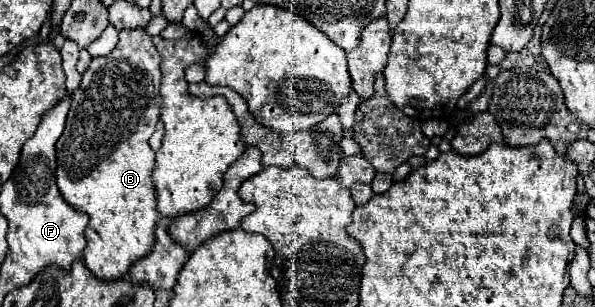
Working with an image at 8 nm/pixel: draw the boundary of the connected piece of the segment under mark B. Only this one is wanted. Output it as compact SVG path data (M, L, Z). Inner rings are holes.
M134 29L134 31L120 31L120 41L118 45L114 47L114 51L106 57L98 57L98 59L92 59L88 71L82 75L82 87L72 95L72 103L70 103L70 111L68 111L68 117L66 117L66 127L64 127L64 133L62 137L58 139L56 143L56 185L60 189L60 195L64 197L64 201L68 205L72 205L74 209L86 213L90 217L88 221L88 227L86 227L86 251L84 251L84 265L88 267L88 271L96 277L96 279L102 279L102 281L108 281L108 279L122 279L128 269L144 259L146 255L150 255L150 247L154 247L154 229L156 229L156 221L158 221L158 213L156 213L156 199L154 199L154 183L152 183L152 167L154 167L154 151L150 149L148 145L148 139L150 135L154 133L156 129L156 123L160 119L160 109L158 109L158 89L160 89L160 79L162 79L162 73L160 73L160 53L156 51L156 47L152 45L152 39L146 35L144 29Z

